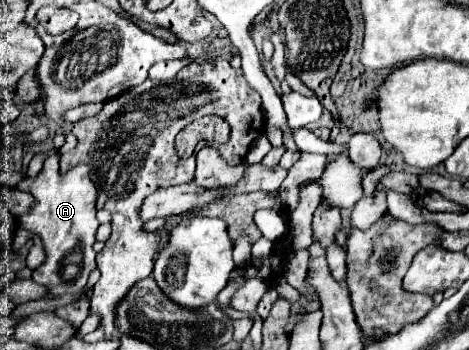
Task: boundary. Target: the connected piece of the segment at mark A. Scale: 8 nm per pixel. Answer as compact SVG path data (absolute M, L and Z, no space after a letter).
M50 154L36 178L24 178L18 190L34 196L34 206L30 212L20 216L22 228L38 234L46 248L46 262L32 272L36 284L48 284L50 292L46 298L54 298L66 292L78 292L88 282L90 272L96 268L96 252L92 244L96 242L96 184L90 178L90 168L86 164L74 166L70 172L60 174L58 154Z

